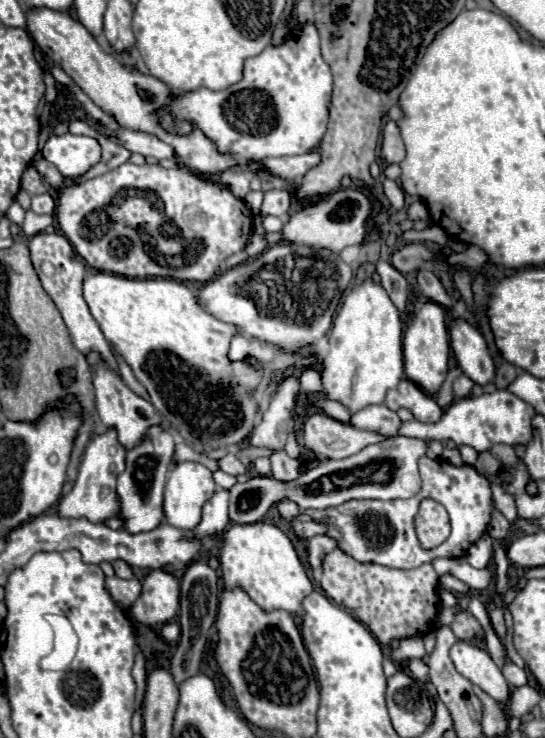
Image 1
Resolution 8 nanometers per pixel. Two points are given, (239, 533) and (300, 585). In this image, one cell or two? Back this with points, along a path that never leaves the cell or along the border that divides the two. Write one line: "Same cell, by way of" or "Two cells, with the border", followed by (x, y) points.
Same cell, by way of (241, 550)

